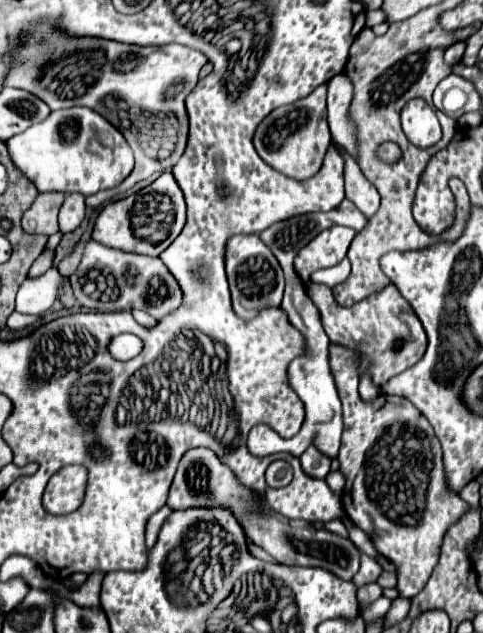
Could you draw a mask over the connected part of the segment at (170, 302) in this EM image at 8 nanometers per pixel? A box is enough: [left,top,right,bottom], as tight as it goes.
[70,242,182,320]

